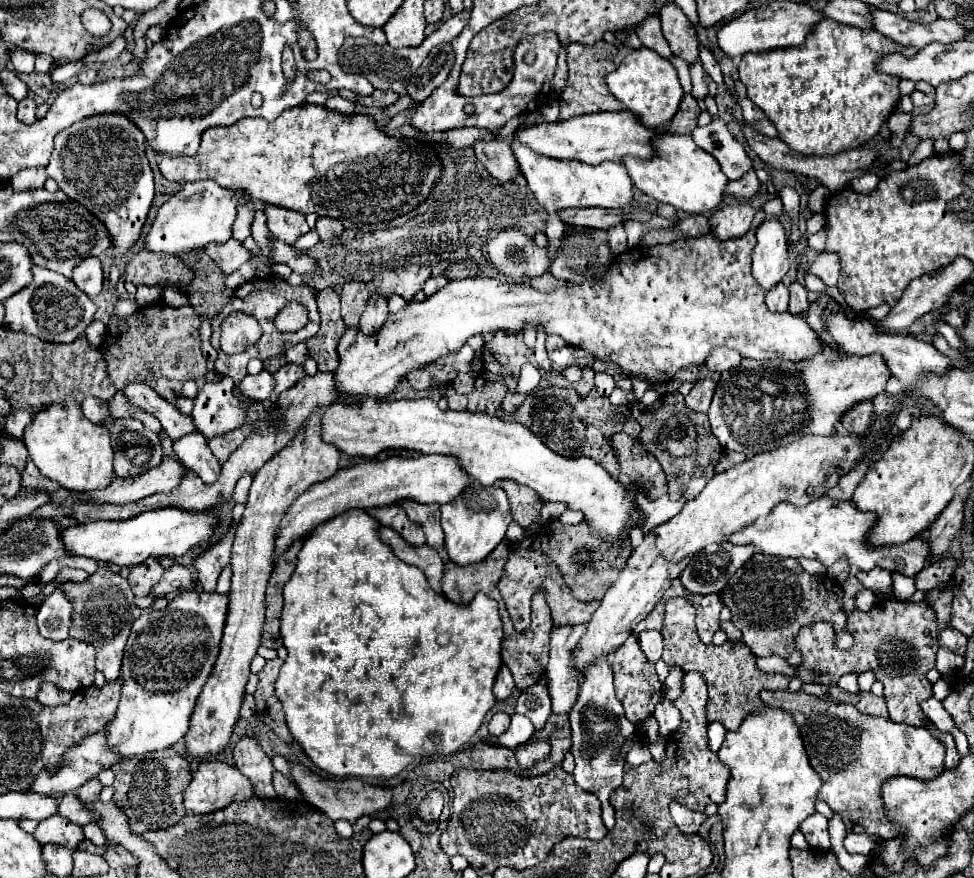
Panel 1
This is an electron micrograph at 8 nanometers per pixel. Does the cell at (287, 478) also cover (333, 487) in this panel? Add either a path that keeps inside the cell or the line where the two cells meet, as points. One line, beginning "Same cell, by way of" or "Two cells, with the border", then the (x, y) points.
Two cells, with the border (278, 532), (279, 523), (282, 521), (284, 514), (286, 514), (286, 510), (294, 503), (294, 500), (297, 500), (314, 484), (334, 476), (341, 467)

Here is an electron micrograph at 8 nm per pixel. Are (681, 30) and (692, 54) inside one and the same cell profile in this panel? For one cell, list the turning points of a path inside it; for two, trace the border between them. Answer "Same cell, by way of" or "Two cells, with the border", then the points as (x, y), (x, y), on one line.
Same cell, by way of (690, 42)

